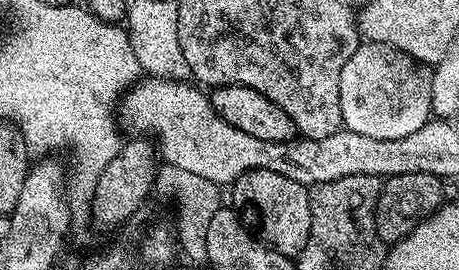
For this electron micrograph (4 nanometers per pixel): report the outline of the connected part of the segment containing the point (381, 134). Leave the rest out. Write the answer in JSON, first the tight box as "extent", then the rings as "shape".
{"extent":[339,40,433,140],"shape":[[[365,40],[360,44],[342,64],[339,79],[341,124],[345,130],[371,140],[394,140],[408,136],[416,128],[408,109],[431,100],[433,68],[417,63],[389,43]]]}

